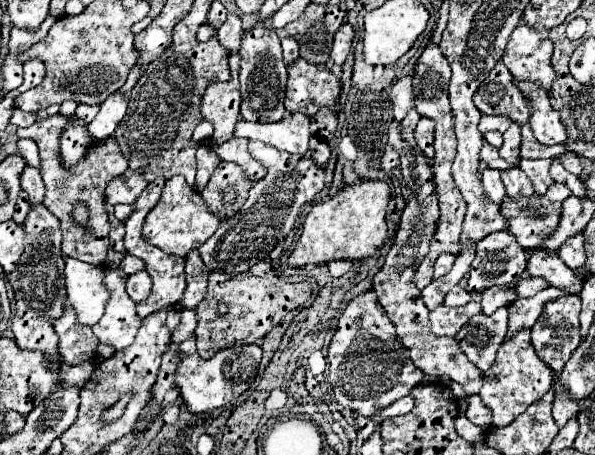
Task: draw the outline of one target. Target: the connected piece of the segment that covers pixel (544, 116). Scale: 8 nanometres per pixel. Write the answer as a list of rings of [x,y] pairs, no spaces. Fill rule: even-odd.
[[[528,82],[520,84],[518,88],[530,102],[530,110],[532,110],[530,128],[536,140],[546,146],[566,144],[566,128],[562,126],[558,112],[550,106],[548,94],[542,92],[540,88],[534,88],[534,84],[528,84]]]

